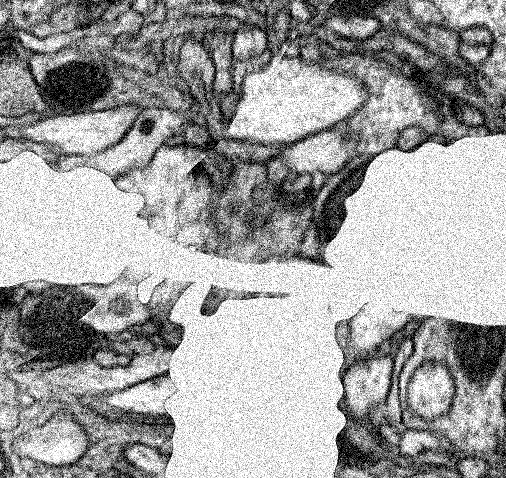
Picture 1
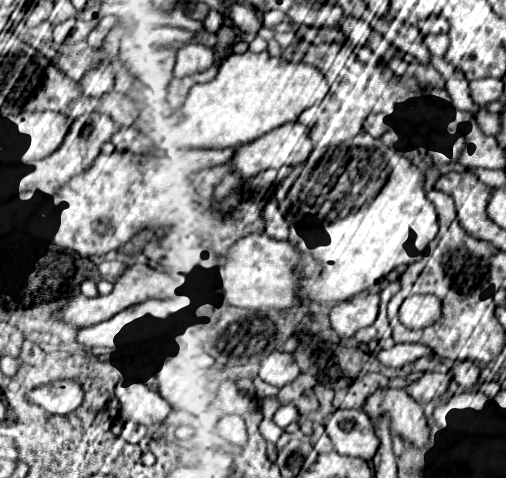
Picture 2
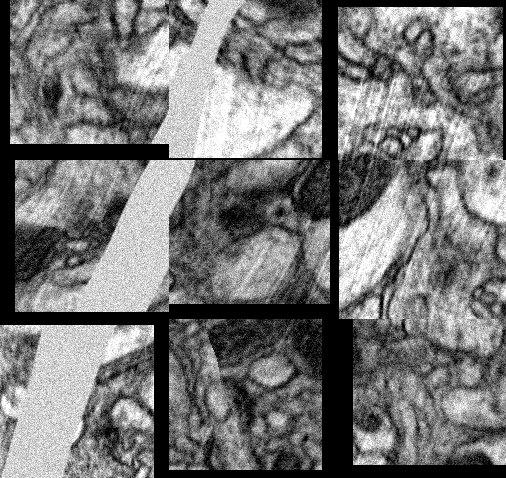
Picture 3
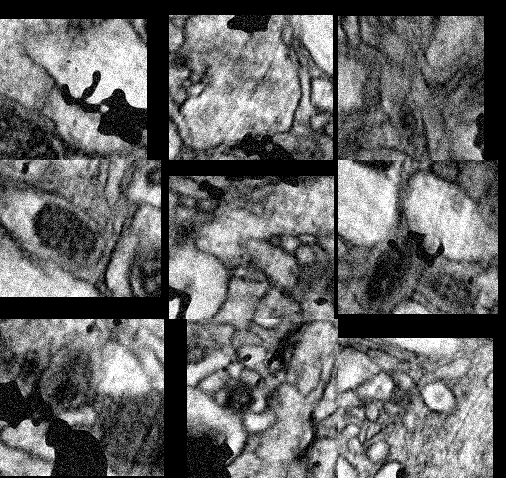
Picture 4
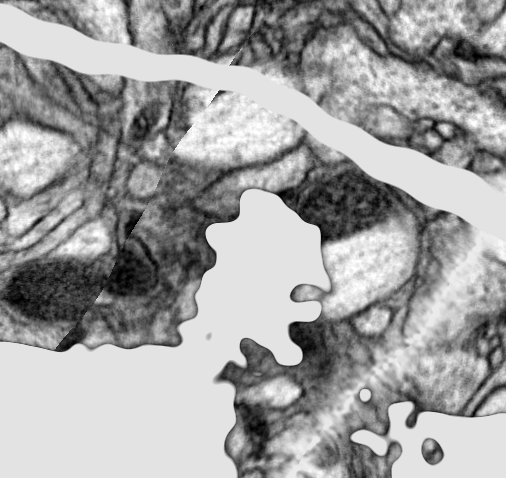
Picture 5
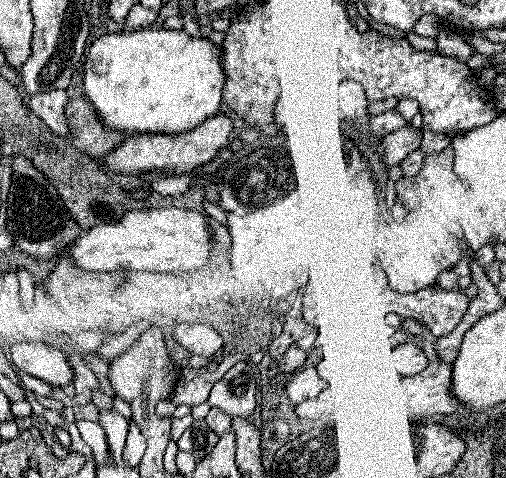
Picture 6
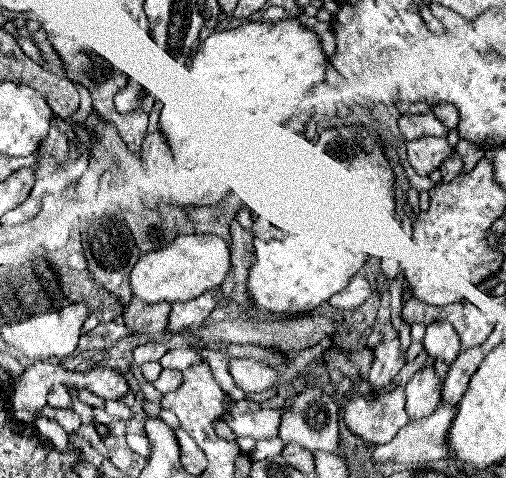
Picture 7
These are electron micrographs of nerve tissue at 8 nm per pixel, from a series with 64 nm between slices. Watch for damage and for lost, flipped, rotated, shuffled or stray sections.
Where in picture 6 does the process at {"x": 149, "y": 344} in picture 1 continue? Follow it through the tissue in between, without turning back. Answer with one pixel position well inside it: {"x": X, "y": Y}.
{"x": 2, "y": 242}

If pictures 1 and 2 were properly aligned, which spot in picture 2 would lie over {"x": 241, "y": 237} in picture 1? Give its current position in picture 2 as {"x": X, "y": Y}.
{"x": 212, "y": 223}

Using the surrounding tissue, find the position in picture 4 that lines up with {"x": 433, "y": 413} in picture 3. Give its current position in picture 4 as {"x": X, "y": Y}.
{"x": 91, "y": 168}

